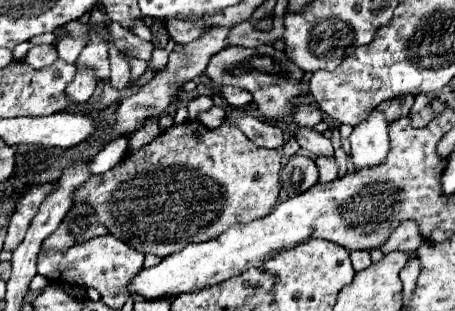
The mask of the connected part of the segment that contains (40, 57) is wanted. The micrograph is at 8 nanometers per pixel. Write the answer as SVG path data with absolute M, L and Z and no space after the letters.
M48 44L48 46L34 46L34 48L30 48L30 52L28 52L24 62L30 64L32 68L46 68L56 58L58 58L58 52L56 52L54 44L52 46Z

